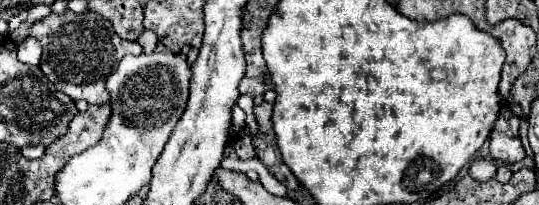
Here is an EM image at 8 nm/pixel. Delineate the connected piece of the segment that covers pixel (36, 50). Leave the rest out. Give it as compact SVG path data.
M25 39L19 43L19 61L31 67L37 67L41 59L41 45L37 39Z

